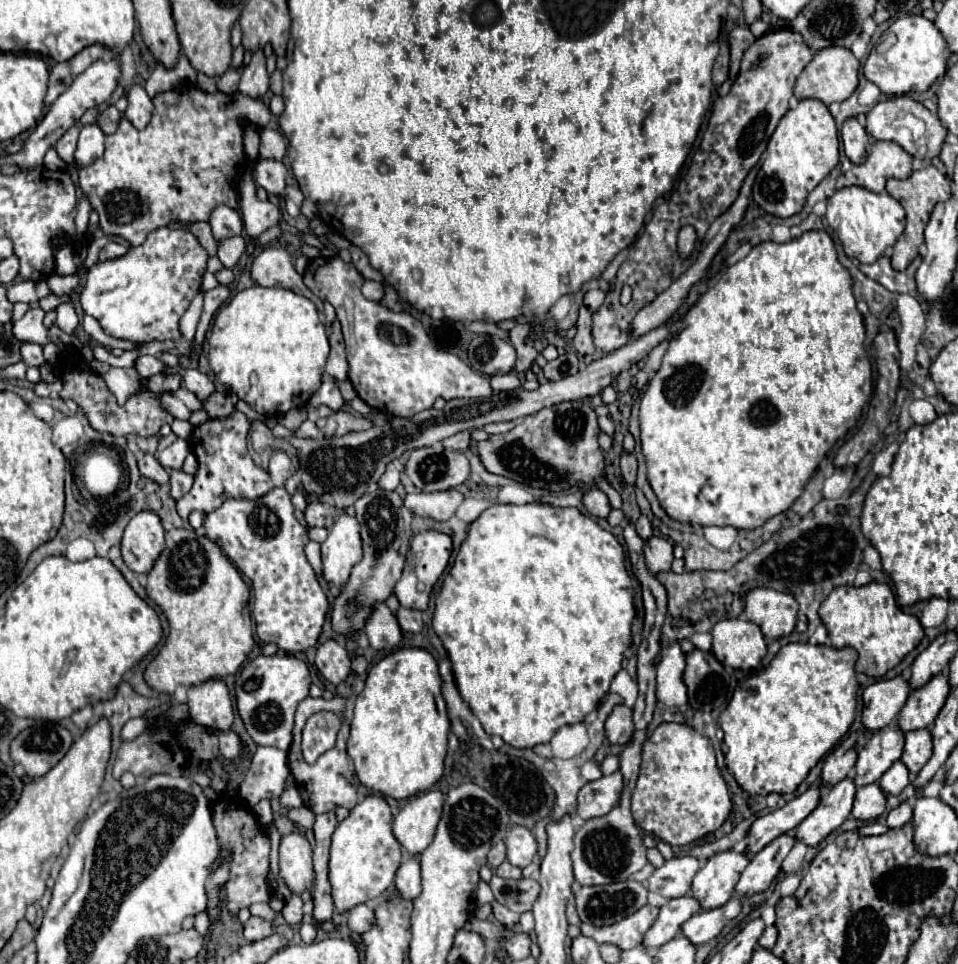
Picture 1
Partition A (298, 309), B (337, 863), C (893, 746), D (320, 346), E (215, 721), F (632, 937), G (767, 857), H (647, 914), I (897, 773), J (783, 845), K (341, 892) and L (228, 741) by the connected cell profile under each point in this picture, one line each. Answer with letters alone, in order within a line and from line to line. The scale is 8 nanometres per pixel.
A D
B K
C
E
F H
G J
I
L

